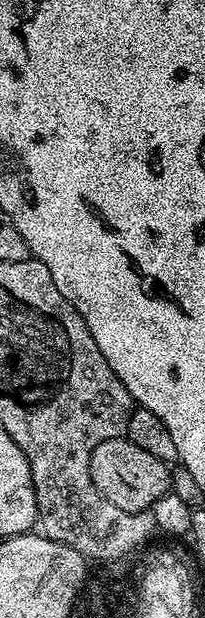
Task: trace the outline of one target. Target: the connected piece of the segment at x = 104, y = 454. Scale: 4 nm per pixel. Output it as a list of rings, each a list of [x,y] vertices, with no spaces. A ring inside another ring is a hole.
[[[126,436],[110,438],[97,448],[93,448],[91,457],[91,482],[109,500],[109,504],[117,504],[117,508],[125,508],[125,512],[141,512],[150,510],[161,496],[171,489],[171,470],[168,463],[162,462],[149,452],[131,443]]]

